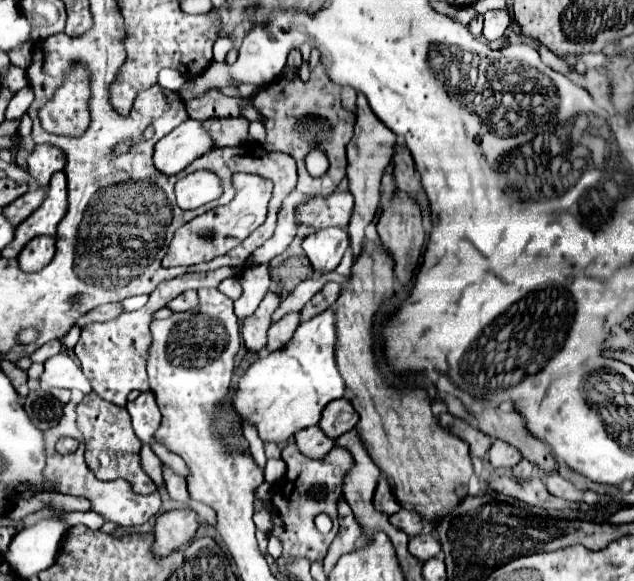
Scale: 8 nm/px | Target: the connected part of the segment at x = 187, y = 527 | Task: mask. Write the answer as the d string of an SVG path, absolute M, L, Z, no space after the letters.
M175 509L157 517L153 557L165 559L179 547L187 545L197 531L197 513L193 509Z

